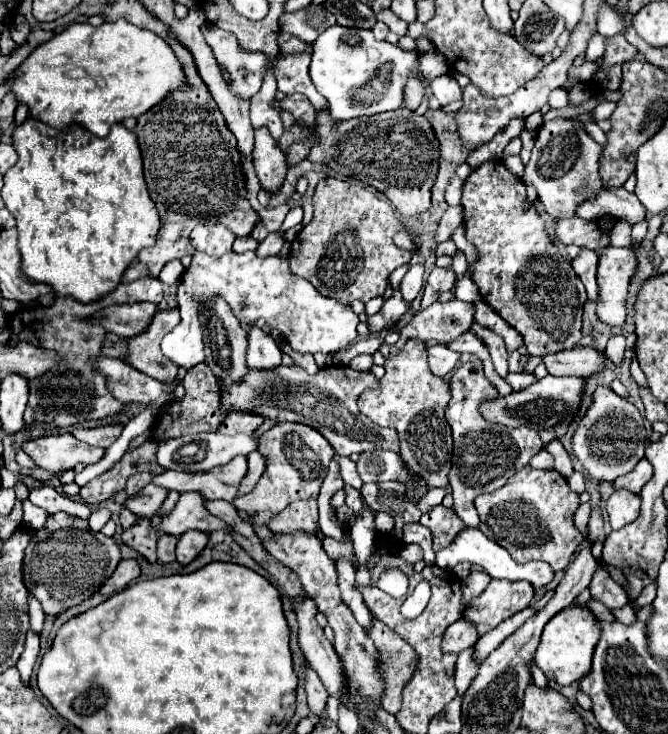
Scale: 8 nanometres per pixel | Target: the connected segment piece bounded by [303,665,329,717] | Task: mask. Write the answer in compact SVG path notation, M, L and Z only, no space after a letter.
M303 667L305 671L305 691L307 691L307 703L309 703L309 709L313 715L321 717L325 715L325 701L329 697L329 693L325 691L319 675L311 669L311 667Z

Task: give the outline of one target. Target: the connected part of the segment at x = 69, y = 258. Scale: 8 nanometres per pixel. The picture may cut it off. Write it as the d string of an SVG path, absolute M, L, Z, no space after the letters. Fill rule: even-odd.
M27 117L13 129L13 147L19 161L5 173L1 197L17 219L23 273L33 281L51 285L55 295L71 295L81 303L91 303L93 299L111 293L121 283L123 271L137 253L155 243L161 225L143 177L141 151L135 133L123 123L115 123L111 133L101 139L77 123L61 131L39 119Z

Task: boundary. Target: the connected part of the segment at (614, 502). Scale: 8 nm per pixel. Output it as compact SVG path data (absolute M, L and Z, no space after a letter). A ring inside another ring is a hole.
M613 491L613 495L607 501L607 515L611 519L611 527L613 529L621 529L627 523L631 523L633 519L637 519L639 515L639 505L641 499L639 495L635 495L633 491Z

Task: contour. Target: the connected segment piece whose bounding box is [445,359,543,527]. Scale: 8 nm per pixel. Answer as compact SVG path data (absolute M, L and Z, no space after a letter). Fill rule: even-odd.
M471 359L469 363L461 365L449 381L451 401L447 405L445 419L453 431L453 459L449 473L449 485L455 499L453 509L467 527L477 527L479 515L473 507L473 499L481 493L491 493L505 485L507 479L513 477L521 467L529 465L531 457L541 451L543 443L539 439L539 433L529 427L507 429L503 425L491 425L479 415L479 401L497 395L497 389L485 379L479 359Z

